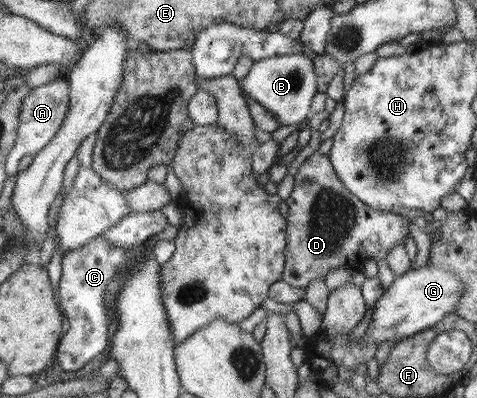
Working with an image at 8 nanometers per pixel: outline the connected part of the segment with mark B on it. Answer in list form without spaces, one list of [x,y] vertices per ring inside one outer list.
[[[305,54],[275,55],[254,61],[249,73],[240,82],[240,88],[249,98],[272,112],[283,126],[312,117],[310,104],[319,92],[314,63]]]

